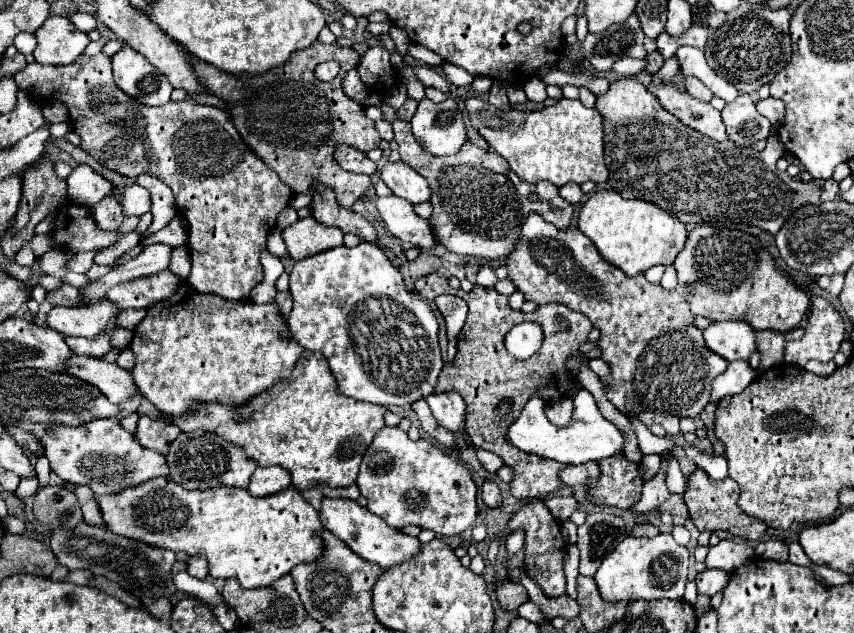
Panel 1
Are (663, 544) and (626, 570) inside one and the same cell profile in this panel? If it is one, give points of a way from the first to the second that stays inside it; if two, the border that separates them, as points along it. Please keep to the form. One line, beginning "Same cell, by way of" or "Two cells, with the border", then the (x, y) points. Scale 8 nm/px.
Same cell, by way of (641, 555)

